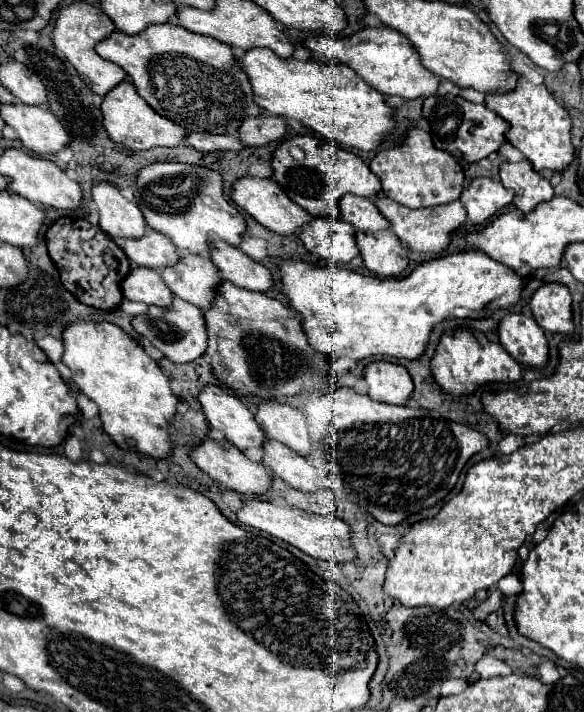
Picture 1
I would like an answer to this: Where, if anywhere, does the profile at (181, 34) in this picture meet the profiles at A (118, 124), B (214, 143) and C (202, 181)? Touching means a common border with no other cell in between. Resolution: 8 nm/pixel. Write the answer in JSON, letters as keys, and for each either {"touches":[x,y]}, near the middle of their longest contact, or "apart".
{"A":{"touches":[154,109]},"B":{"touches":[211,133]},"C":"apart"}

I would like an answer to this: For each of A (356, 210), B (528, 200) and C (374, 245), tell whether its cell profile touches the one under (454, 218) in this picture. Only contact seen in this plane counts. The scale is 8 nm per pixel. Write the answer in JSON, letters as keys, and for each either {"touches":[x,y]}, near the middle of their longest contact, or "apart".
{"A":{"touches":[381,212]},"B":"apart","C":{"touches":[399,239]}}

